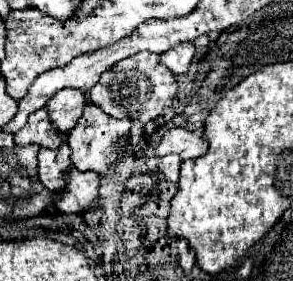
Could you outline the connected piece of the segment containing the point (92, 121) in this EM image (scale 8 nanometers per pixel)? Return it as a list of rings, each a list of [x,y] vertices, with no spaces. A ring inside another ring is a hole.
[[[88,102],[82,118],[76,124],[76,128],[72,128],[68,132],[68,136],[70,136],[68,146],[74,152],[72,154],[74,166],[82,172],[92,170],[96,174],[106,176],[110,172],[110,168],[124,158],[124,148],[122,148],[122,144],[118,144],[118,140],[124,138],[124,136],[130,136],[130,130],[132,130],[132,120],[116,120],[116,118],[108,116],[106,112],[102,112],[96,104]]]

